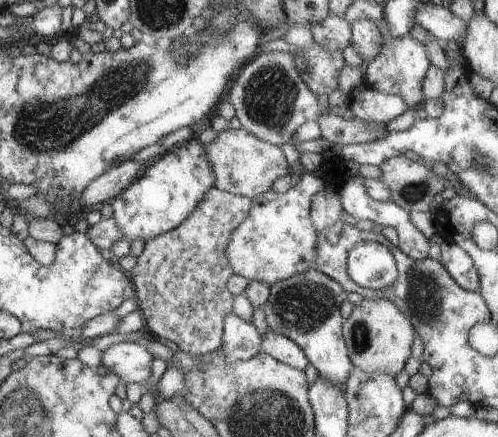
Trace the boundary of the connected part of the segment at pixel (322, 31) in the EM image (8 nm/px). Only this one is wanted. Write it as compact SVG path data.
M331 14L315 26L313 39L326 50L344 50L351 41L351 24L345 18Z

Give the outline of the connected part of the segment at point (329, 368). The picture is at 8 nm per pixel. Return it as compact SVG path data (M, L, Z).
M314 267L298 273L270 287L270 296L262 306L270 331L293 340L307 356L317 373L333 385L344 390L353 367L347 344L343 337L343 321L340 305L349 292Z

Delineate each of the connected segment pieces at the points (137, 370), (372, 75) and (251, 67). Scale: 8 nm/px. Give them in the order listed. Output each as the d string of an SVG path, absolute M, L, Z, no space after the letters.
M120 341L120 343L113 344L102 352L99 369L118 375L126 385L132 382L138 382L143 386L149 378L154 359L152 354L143 346L135 344L132 341Z
M409 34L404 37L386 35L385 45L366 68L364 74L366 86L385 95L396 95L408 105L410 110L416 111L424 104L422 81L430 65L426 46L414 37L410 37Z
M264 52L242 65L228 96L241 126L250 134L278 146L292 144L297 128L309 120L317 122L320 115L332 113L344 120L354 118L348 104L341 107L321 105L319 97L307 87L299 73L295 56L289 52Z

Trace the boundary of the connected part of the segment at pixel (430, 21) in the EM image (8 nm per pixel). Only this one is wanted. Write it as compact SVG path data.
M422 3L415 12L417 24L425 28L441 43L454 41L463 44L467 33L467 22L454 15L443 5Z

